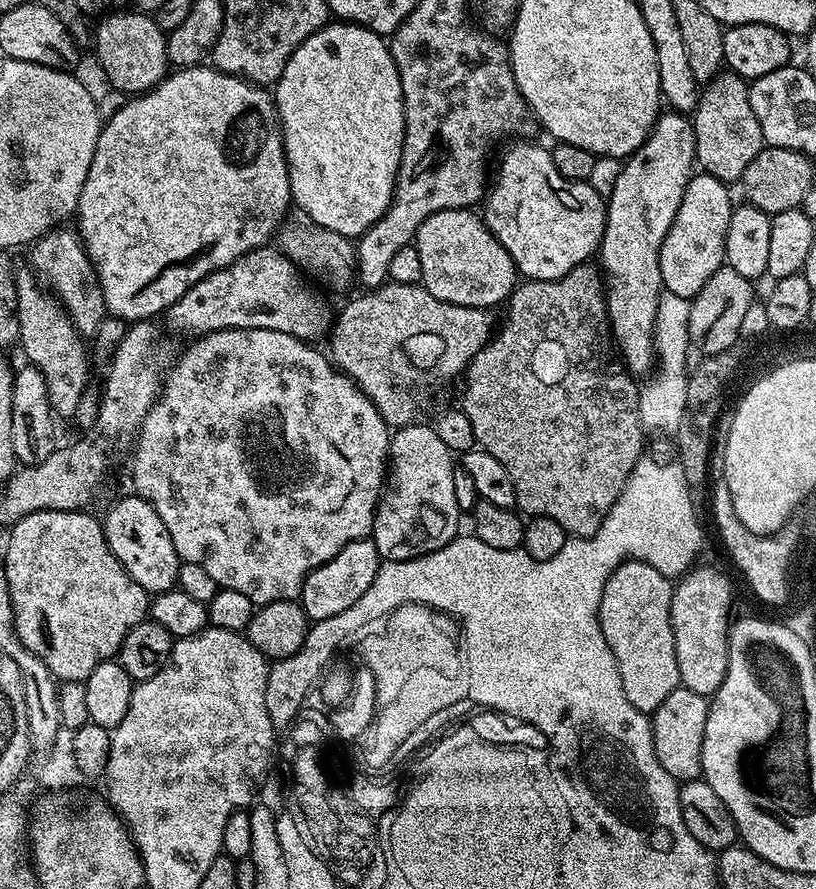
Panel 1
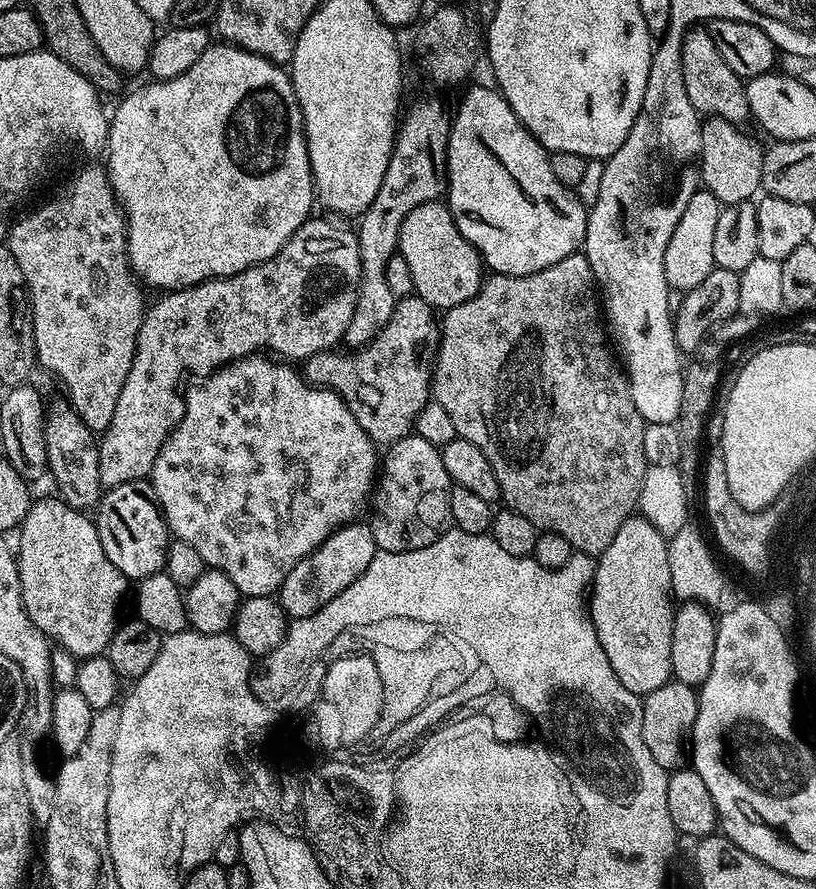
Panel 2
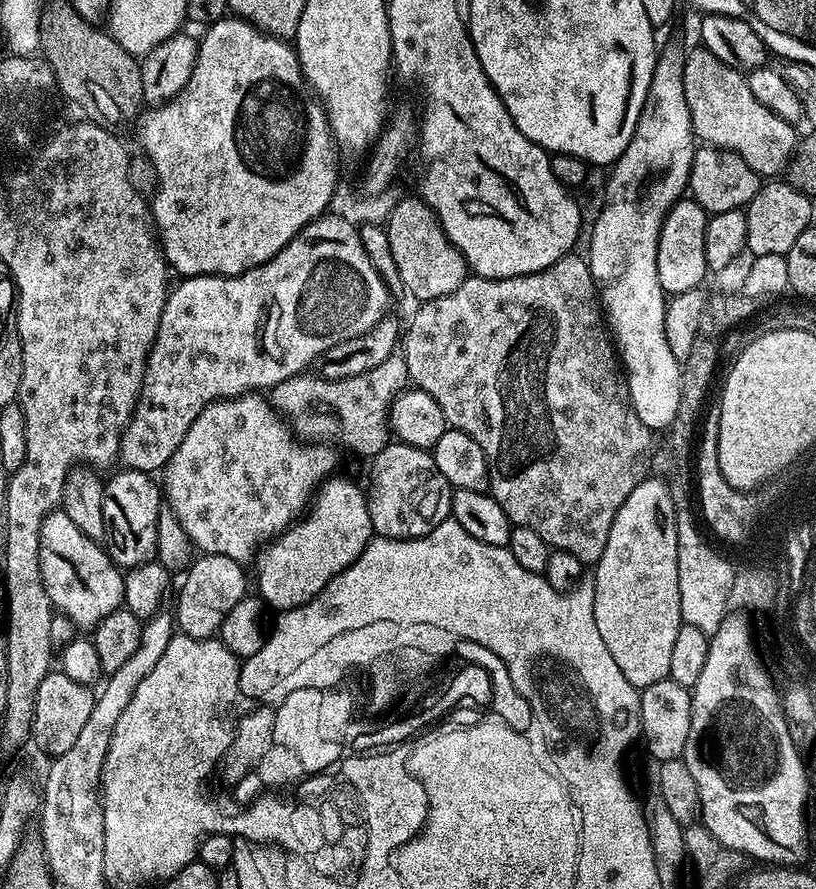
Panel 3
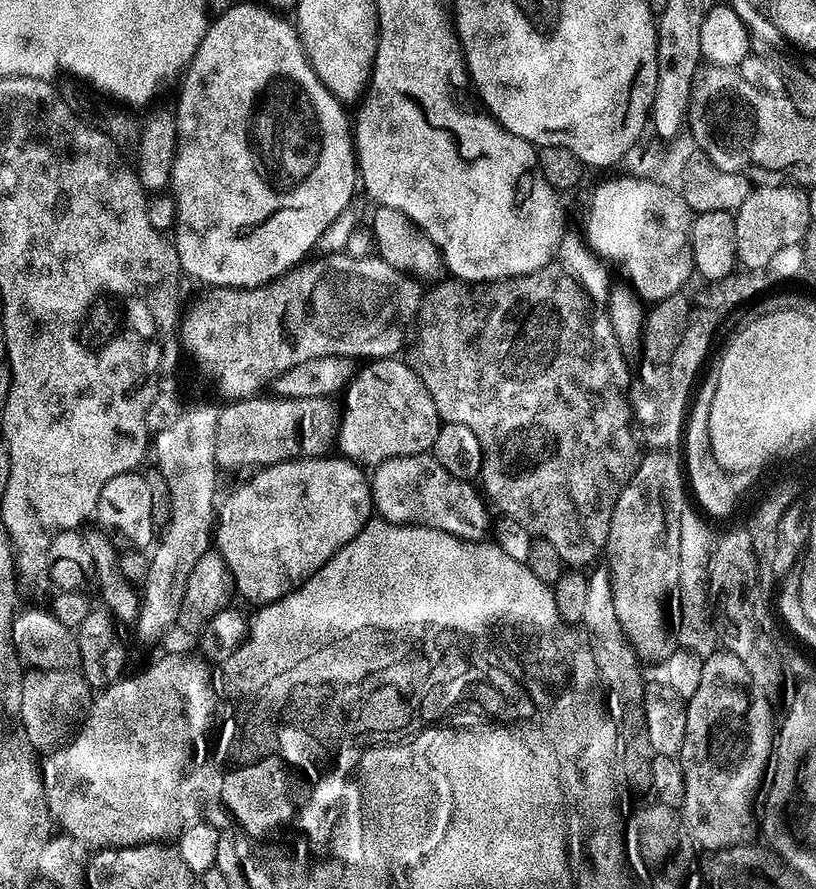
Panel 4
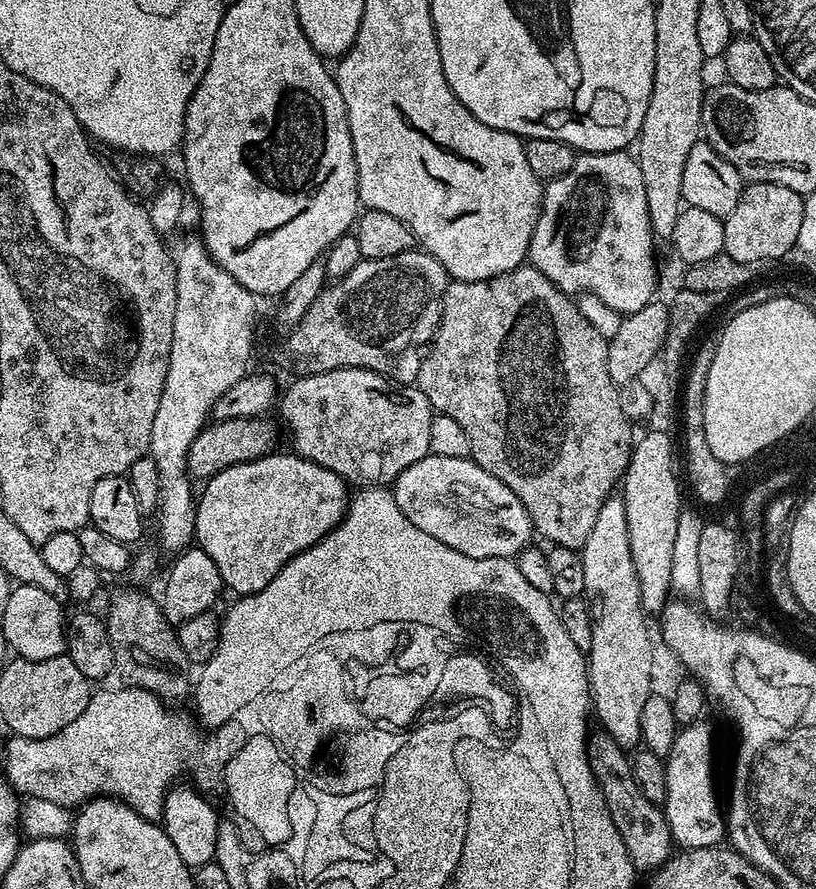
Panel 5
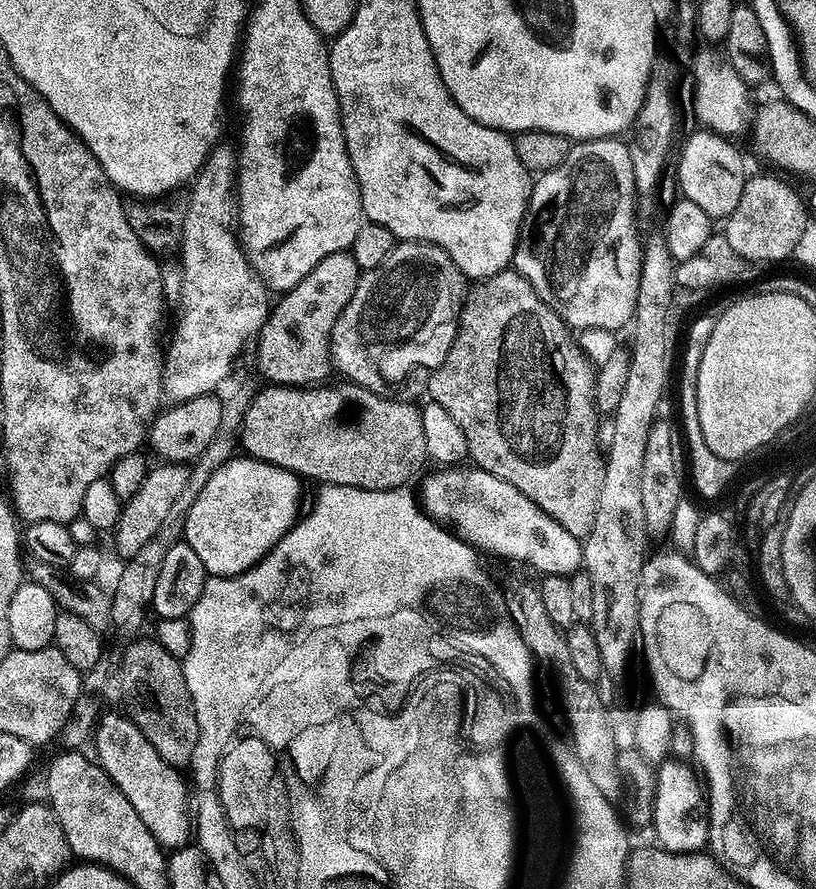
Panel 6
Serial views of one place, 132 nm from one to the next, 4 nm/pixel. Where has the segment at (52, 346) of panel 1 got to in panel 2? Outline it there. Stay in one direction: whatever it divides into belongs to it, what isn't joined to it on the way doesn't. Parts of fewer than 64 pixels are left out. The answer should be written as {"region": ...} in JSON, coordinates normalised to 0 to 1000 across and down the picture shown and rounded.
{"region":[[[87,454],[58,456],[54,465],[54,501],[59,516],[59,531],[74,548],[72,561],[88,571],[116,573],[125,557],[125,546],[120,533],[123,501],[119,487],[105,479],[105,475],[91,462]]]}

